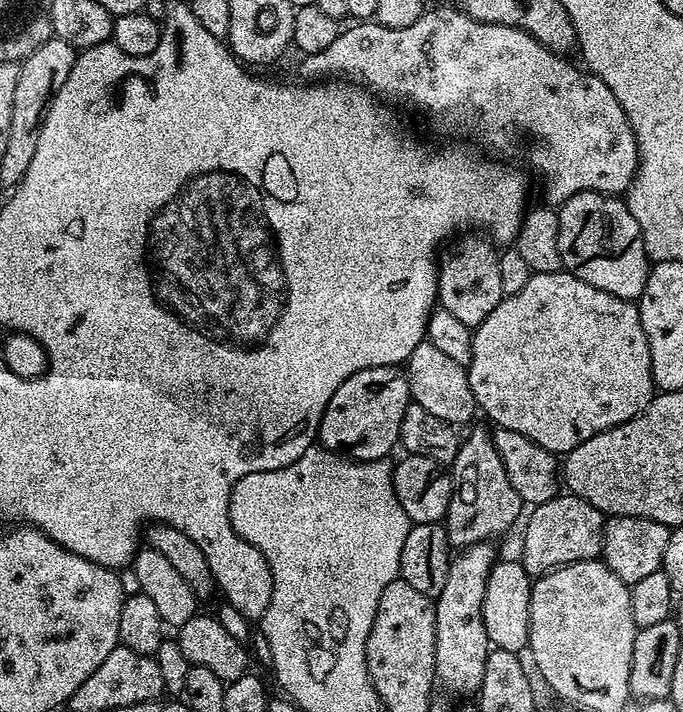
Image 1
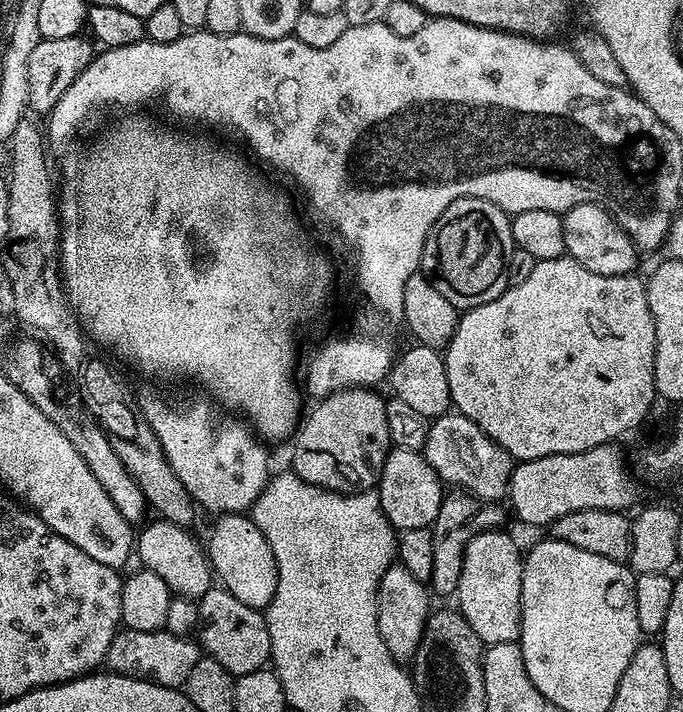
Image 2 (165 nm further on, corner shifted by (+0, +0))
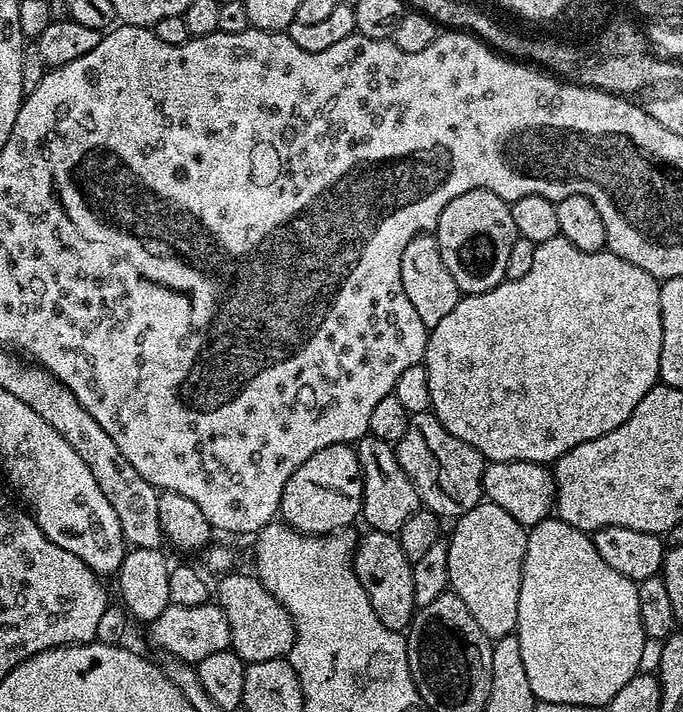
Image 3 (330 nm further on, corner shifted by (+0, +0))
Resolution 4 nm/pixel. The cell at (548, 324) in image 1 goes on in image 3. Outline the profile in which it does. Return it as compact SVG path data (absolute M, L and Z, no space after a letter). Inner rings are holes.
M562 235L550 238L550 242L537 244L534 250L534 262L531 263L531 269L522 278L518 278L517 280L505 279L504 283L494 286L482 294L474 294L473 296L467 294L461 295L460 300L454 306L454 310L450 310L450 314L446 314L446 318L442 318L442 322L438 322L438 326L430 329L428 345L424 351L422 361L430 380L430 402L432 403L430 410L436 415L438 422L442 422L442 426L446 426L446 430L450 430L450 434L454 434L454 438L462 438L462 442L474 446L474 450L478 450L480 455L488 462L518 462L521 460L522 462L534 462L535 464L548 466L558 459L559 456L566 454L566 450L574 450L574 446L582 446L582 442L590 442L590 438L602 438L602 434L610 434L610 430L622 426L622 422L626 422L626 418L630 418L630 414L634 414L634 406L638 406L638 402L642 402L642 398L646 398L648 391L660 380L660 359L662 358L660 286L661 281L655 280L650 274L646 274L646 270L638 270L638 266L626 262L626 258L618 258L610 251L587 252L586 250L578 250L578 246L571 244Z

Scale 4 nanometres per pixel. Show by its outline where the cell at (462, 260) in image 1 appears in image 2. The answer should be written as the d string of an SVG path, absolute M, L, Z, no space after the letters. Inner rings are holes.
M458 198L442 210L420 249L420 272L457 310L477 308L509 288L507 262L513 247L509 213L482 198Z

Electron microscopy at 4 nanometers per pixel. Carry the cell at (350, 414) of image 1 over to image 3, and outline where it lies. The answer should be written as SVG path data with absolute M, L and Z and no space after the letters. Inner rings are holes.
M335 444L334 446L326 446L326 450L318 450L316 454L310 454L310 458L306 458L306 462L302 462L302 466L298 466L298 470L294 470L294 474L290 474L290 479L286 482L286 490L282 490L282 502L278 513L279 519L290 525L296 532L301 532L307 536L329 536L331 532L343 532L351 529L352 523L358 520L364 506L364 478L360 475L360 459L356 457L356 449L352 444Z

